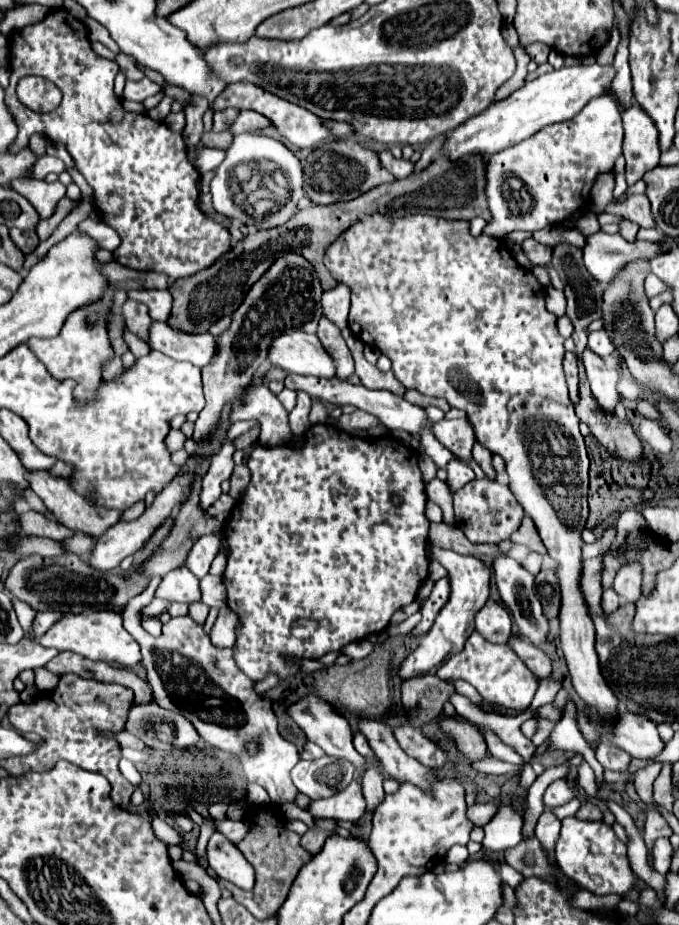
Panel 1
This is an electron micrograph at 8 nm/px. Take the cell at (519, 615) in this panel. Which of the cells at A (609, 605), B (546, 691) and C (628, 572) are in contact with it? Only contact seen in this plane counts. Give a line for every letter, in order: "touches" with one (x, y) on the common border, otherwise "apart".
A: apart
B: apart
C: apart

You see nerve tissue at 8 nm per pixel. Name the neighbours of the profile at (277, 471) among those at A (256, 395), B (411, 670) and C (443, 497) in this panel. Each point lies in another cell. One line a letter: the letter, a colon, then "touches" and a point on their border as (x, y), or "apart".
A: touches (275, 446)
B: touches (428, 552)
C: touches (425, 492)

